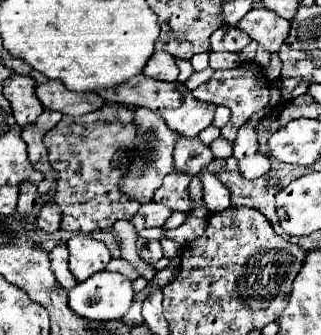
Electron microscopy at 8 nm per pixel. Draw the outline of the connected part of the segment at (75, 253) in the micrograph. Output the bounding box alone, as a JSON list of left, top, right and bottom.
[68,236,112,282]

